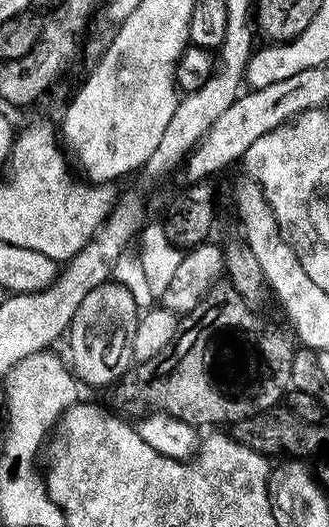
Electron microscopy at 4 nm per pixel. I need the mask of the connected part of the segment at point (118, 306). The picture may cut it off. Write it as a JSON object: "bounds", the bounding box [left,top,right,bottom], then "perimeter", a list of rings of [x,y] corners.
{"bounds":[67,284,141,386],"perimeter":[[[105,284],[87,292],[67,331],[69,354],[77,365],[76,377],[82,383],[90,382],[93,386],[112,385],[129,372],[134,361],[134,342],[140,317],[141,310],[126,287]]]}

